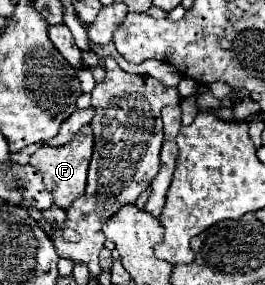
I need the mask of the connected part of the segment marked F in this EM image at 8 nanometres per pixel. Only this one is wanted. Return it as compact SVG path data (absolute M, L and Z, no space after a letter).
M85 125L85 127L81 127L81 131L77 131L73 141L69 141L61 147L41 145L31 155L29 165L37 167L43 173L43 183L53 193L55 205L59 205L61 209L67 209L73 203L73 199L77 199L85 193L85 181L87 181L91 153L93 153L93 131L91 131L91 125Z

